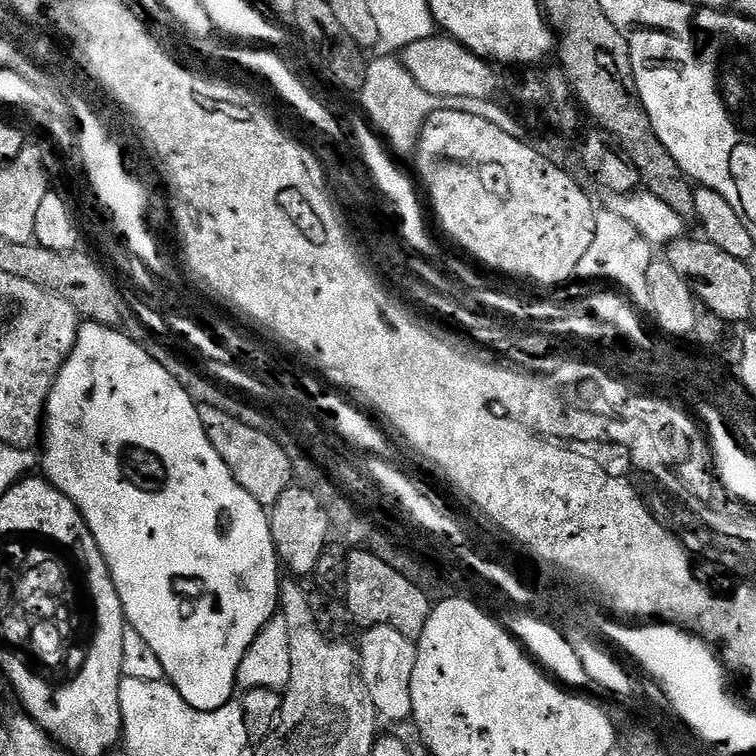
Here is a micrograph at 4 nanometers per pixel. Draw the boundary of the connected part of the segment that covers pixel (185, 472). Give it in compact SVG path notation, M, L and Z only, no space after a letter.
M84 322L77 327L74 350L52 383L48 406L42 417L43 444L43 475L48 483L66 494L66 498L70 498L74 506L78 506L86 526L94 534L94 542L98 542L98 550L102 550L102 558L106 558L108 572L122 602L127 627L138 630L138 634L142 634L142 638L149 644L150 650L158 654L158 662L162 662L167 683L176 687L186 703L203 712L213 712L229 704L233 699L232 691L237 691L238 688L236 675L246 650L250 650L262 626L266 626L266 622L270 622L277 615L282 565L272 541L271 523L266 522L265 509L257 506L248 499L245 492L240 491L230 470L216 458L214 446L208 444L202 418L198 418L196 401L190 398L190 394L186 394L186 390L177 380L170 378L170 374L162 370L162 366L158 366L158 362L154 362L154 358L150 358L150 354L146 354L146 350L142 350L142 346L126 338L126 334L122 334L117 328L107 328L104 324Z

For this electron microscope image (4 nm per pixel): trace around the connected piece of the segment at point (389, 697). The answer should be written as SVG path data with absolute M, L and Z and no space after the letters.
M390 626L370 628L363 635L358 643L360 673L366 682L366 690L370 690L370 702L374 702L377 717L392 724L407 721L412 715L410 686L416 665L416 644Z

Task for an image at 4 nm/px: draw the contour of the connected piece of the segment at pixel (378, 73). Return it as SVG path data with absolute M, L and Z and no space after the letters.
M380 54L377 57L376 61L368 64L358 99L364 103L363 115L396 156L398 154L411 157L415 153L424 123L441 108L458 110L462 114L474 114L474 118L482 118L485 122L490 122L490 126L498 126L498 130L510 134L510 138L525 139L523 122L514 113L502 108L497 103L497 99L442 98L434 94L426 94L426 90L422 90L422 86L418 86L418 82L414 82L414 78L406 70L403 59L392 54Z

